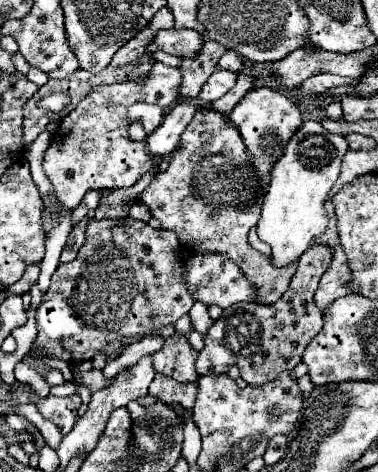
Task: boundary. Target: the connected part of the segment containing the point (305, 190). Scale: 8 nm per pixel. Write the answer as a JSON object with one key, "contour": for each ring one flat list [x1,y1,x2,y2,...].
{"contour":[[306,121,288,141,284,157,274,165,272,181,262,203,262,215,256,225,258,237,272,247,270,263,274,267,288,267,310,247,318,245,318,237,328,229,324,203,338,179,340,161,348,149,344,135,328,133,318,121]]}

